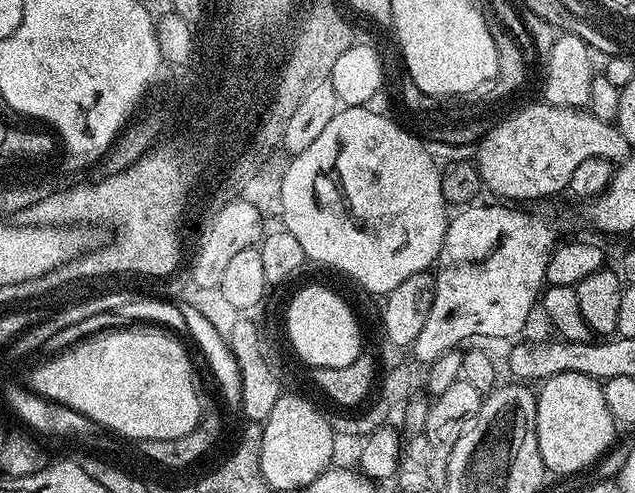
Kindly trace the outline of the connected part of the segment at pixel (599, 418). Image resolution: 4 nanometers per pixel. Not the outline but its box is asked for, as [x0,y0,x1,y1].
[536,373,619,477]

